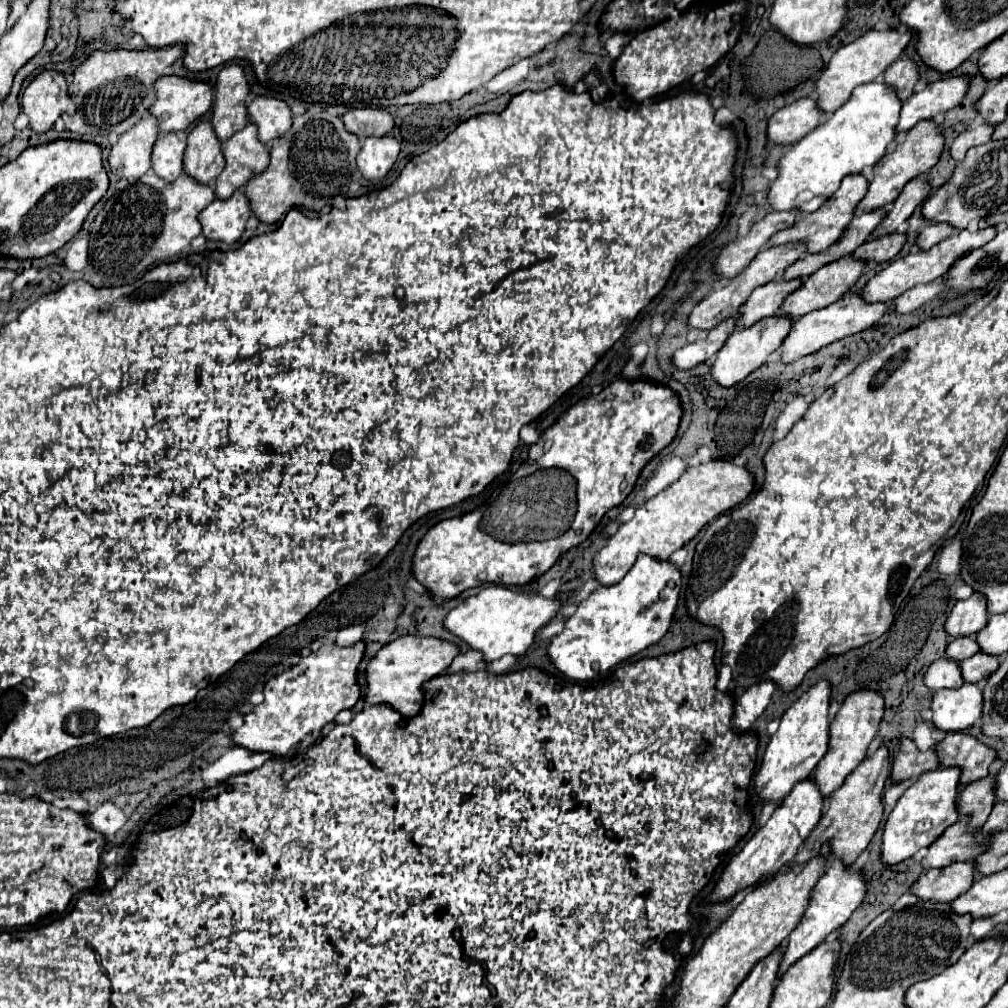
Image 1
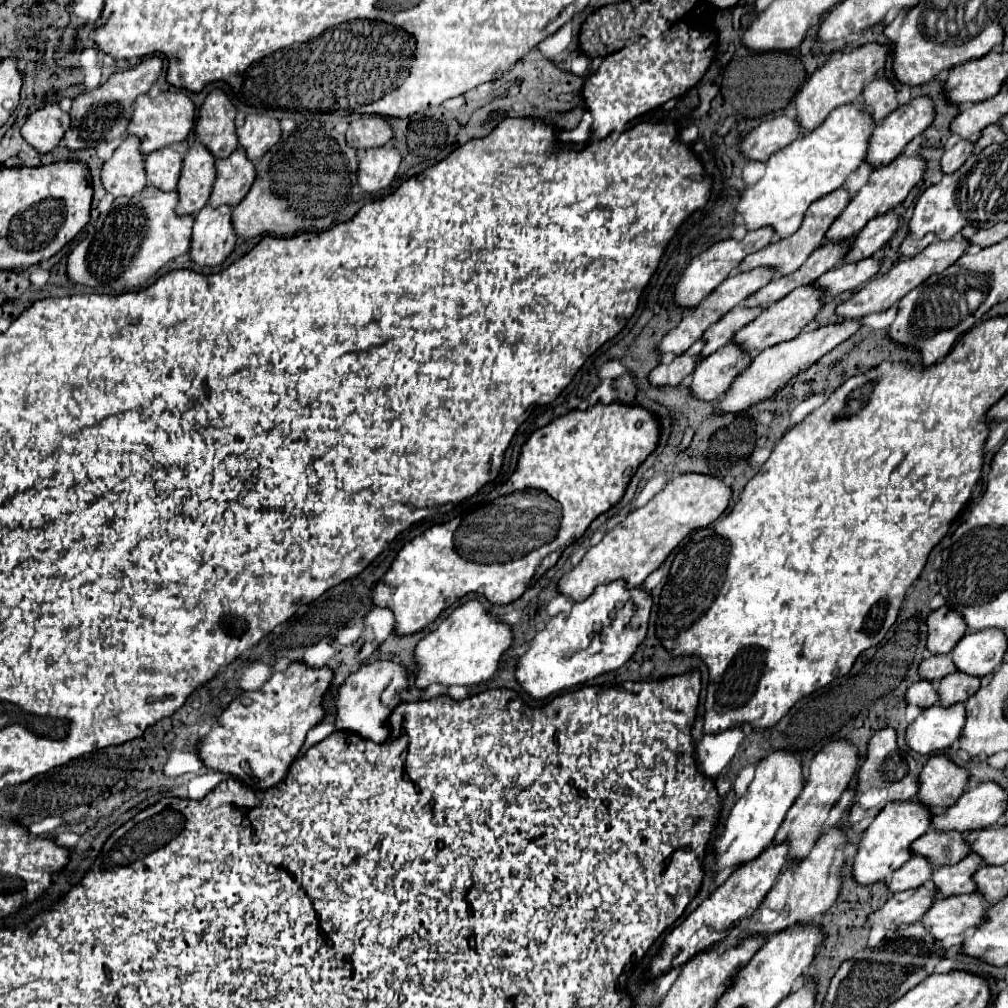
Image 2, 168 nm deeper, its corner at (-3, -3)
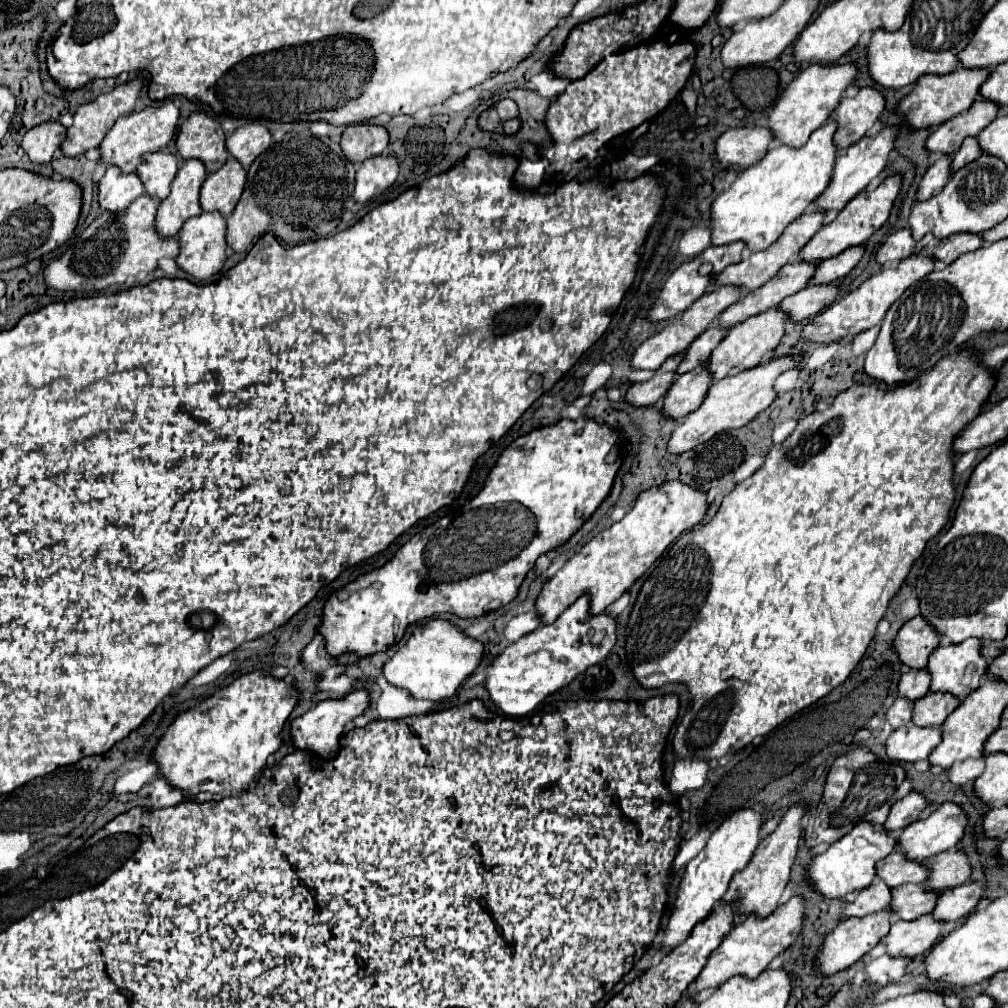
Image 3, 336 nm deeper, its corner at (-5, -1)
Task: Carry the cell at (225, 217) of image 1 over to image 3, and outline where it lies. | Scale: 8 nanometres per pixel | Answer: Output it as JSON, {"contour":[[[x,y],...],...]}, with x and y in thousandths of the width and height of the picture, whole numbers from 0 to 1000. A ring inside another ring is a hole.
{"contour":[[[200,211],[198,215],[190,215],[185,219],[185,223],[177,231],[179,251],[177,251],[177,265],[196,279],[206,279],[212,271],[216,271],[224,257],[224,219],[218,215],[218,211]]]}

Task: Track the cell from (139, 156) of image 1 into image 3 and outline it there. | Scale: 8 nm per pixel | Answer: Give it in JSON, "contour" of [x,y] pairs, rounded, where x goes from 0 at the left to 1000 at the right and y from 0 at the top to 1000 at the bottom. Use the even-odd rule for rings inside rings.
{"contour":[[[107,166],[105,174],[97,182],[97,201],[109,211],[123,209],[135,195],[143,191],[139,176],[135,172],[121,174],[117,166]]]}

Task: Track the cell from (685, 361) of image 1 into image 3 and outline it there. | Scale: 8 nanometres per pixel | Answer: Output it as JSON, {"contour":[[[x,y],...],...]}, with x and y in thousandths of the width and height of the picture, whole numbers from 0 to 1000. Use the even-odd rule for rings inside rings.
{"contour":[[[677,350],[659,358],[659,362],[655,366],[651,366],[647,376],[625,382],[625,386],[621,388],[621,400],[629,402],[629,404],[645,404],[645,402],[653,400],[661,392],[663,382],[667,380],[675,358],[677,358]]]}

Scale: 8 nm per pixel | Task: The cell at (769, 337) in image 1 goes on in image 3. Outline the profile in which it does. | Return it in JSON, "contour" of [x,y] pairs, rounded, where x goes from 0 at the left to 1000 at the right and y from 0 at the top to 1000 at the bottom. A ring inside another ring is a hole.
{"contour":[[[690,364],[679,372],[671,372],[661,394],[657,396],[655,410],[663,416],[677,416],[687,406],[692,406],[698,398],[698,390],[704,384],[704,370],[696,364]]]}

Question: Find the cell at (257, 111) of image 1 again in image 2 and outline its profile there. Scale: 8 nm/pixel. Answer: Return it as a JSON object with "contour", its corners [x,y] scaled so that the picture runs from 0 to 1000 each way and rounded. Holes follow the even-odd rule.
{"contour":[[[250,112],[242,124],[236,126],[238,146],[244,148],[246,158],[254,160],[278,140],[278,120],[266,112]]]}

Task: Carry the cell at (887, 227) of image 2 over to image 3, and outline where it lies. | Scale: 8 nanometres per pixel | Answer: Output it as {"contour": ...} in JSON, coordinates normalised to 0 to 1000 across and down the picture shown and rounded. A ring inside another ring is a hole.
{"contour":[[[853,243],[853,245],[845,245],[845,247],[841,247],[841,249],[835,249],[831,255],[825,255],[825,257],[819,257],[817,261],[813,261],[812,263],[812,267],[810,267],[810,273],[806,273],[806,279],[802,279],[802,283],[804,281],[808,281],[808,283],[817,283],[817,281],[827,281],[827,279],[833,279],[835,275],[839,275],[849,263],[851,263],[851,259],[855,257],[855,253],[857,253],[857,245]]]}

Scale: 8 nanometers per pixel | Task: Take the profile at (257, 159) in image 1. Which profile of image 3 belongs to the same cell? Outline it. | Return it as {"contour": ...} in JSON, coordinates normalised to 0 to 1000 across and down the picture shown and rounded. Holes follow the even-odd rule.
{"contour":[[[226,158],[216,170],[208,172],[198,188],[198,205],[216,209],[222,217],[234,205],[244,182],[244,170],[234,158]]]}

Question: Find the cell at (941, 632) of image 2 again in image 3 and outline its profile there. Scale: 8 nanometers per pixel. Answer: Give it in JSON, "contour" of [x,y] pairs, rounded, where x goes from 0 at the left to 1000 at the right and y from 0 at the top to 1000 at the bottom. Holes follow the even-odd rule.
{"contour":[[[911,610],[899,616],[885,636],[891,656],[903,664],[917,664],[921,650],[933,638],[933,630]]]}

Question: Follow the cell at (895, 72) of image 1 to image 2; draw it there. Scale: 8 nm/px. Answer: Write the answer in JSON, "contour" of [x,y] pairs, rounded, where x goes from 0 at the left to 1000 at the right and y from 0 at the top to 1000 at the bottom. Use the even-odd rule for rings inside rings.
{"contour":[[[869,76],[859,84],[855,104],[861,106],[867,120],[873,122],[879,114],[889,110],[889,106],[891,106],[889,94],[891,94],[891,90],[885,80],[881,80],[877,76]]]}

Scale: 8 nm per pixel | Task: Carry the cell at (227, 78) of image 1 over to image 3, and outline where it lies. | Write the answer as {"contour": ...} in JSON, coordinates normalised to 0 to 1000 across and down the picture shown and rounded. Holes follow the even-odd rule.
{"contour":[[[190,112],[175,132],[175,152],[181,158],[196,158],[206,172],[212,172],[226,158],[218,122],[202,112]]]}

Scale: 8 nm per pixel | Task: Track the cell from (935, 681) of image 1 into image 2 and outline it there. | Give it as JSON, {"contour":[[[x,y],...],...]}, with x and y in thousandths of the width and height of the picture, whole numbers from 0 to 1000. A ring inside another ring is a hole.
{"contour":[[[911,676],[907,678],[901,688],[899,688],[899,695],[901,697],[909,697],[913,701],[925,701],[931,697],[931,682],[929,678],[919,678],[919,676]]]}

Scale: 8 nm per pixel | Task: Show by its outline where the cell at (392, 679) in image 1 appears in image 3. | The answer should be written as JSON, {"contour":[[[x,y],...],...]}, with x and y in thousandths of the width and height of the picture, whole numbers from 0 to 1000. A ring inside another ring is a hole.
{"contour":[[[361,684],[351,686],[341,693],[317,695],[313,701],[310,701],[308,705],[304,705],[302,709],[294,711],[288,717],[286,735],[296,745],[310,745],[317,753],[329,753],[335,747],[335,735],[337,735],[337,729],[343,727],[343,719],[349,717],[355,709],[359,709],[365,699],[367,699],[367,693],[365,693],[365,686]]]}

